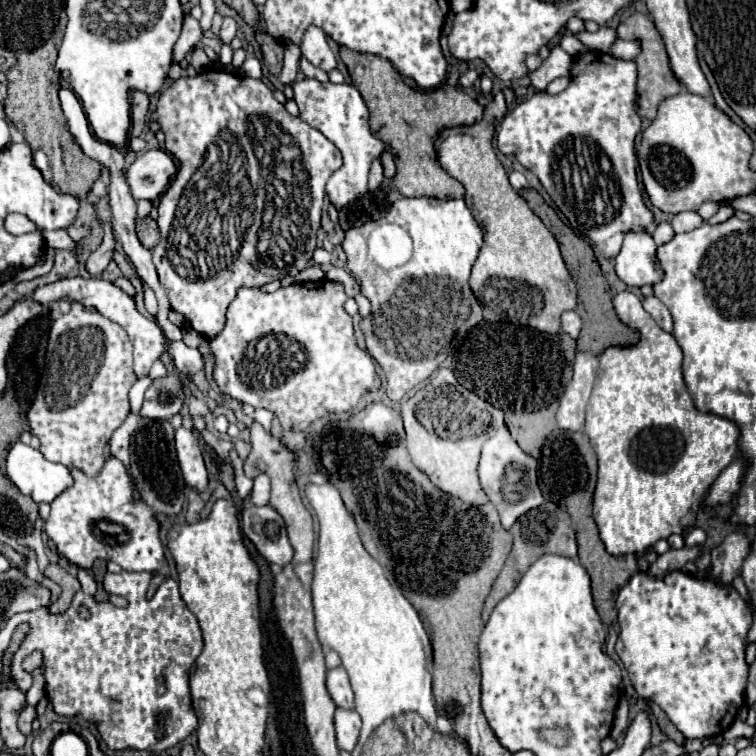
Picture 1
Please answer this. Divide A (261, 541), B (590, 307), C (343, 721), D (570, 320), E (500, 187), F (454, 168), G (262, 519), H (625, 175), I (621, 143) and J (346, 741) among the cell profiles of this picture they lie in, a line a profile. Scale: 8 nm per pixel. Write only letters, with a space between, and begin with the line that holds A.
A G
B
C J
D
E F
H I

